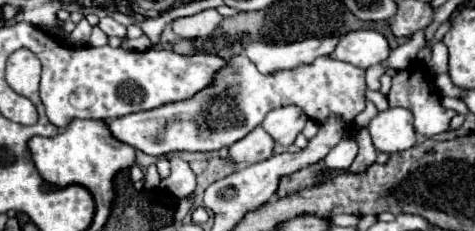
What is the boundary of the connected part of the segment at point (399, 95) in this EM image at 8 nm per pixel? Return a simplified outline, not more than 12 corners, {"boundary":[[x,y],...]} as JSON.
{"boundary":[[422,61],[396,71],[390,107],[410,109],[426,137],[448,129],[446,109]]}

